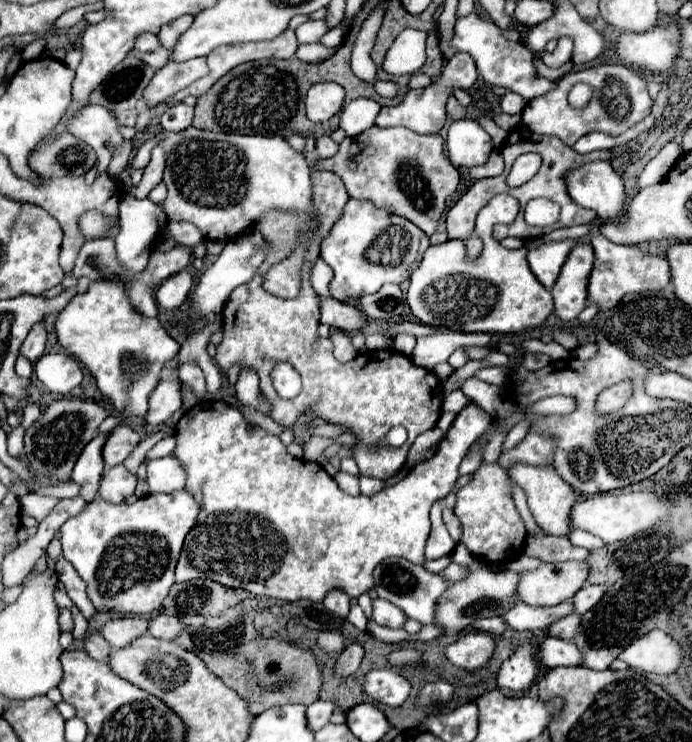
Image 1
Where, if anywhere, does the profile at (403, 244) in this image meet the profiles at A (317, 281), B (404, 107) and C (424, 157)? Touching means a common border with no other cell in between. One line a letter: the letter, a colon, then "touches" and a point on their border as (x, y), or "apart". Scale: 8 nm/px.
A: touches (331, 272)
B: apart
C: touches (392, 213)

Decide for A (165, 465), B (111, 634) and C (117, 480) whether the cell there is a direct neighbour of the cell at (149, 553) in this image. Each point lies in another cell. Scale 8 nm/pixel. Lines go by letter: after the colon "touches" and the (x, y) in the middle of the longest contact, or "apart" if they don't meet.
A: touches (165, 493)
B: touches (135, 614)
C: touches (109, 501)

